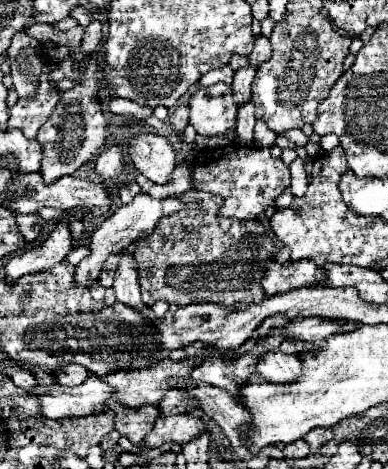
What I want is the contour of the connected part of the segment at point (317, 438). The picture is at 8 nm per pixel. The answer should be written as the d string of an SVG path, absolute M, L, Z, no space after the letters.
M317 427L317 429L313 429L309 435L305 435L305 441L307 441L309 447L311 447L311 453L315 453L323 443L327 443L327 439L325 439L325 431L327 431L327 429Z

